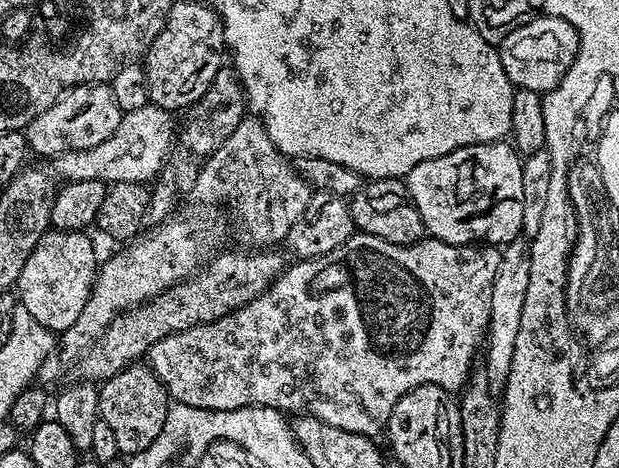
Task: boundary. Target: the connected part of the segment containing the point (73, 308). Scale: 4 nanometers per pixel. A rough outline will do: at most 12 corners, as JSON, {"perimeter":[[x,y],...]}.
{"perimeter":[[49,229],[18,283],[46,329],[78,320],[96,280],[87,233]]}

